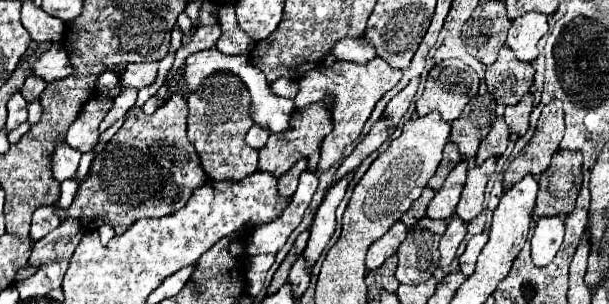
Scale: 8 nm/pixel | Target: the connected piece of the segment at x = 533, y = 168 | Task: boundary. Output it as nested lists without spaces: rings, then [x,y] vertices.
[[[552,99],[538,119],[534,137],[518,153],[518,157],[504,171],[504,189],[518,183],[526,173],[540,175],[548,165],[552,155],[558,151],[558,145],[564,137],[564,109],[562,101]]]

